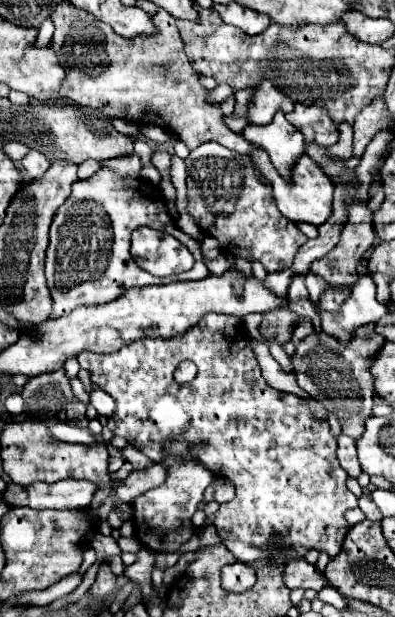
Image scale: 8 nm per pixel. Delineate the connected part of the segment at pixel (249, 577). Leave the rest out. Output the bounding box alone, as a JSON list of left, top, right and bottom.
[221,563,256,593]

